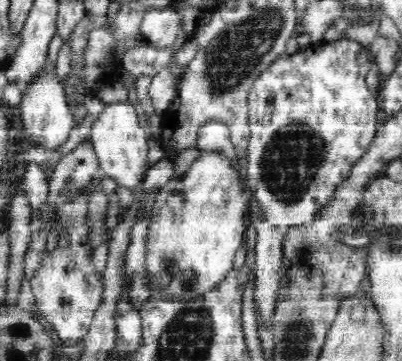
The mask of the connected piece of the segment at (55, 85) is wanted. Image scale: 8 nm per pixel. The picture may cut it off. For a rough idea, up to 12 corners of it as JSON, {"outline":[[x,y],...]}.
{"outline":[[56,70],[22,93],[22,132],[57,150],[76,125]]}

